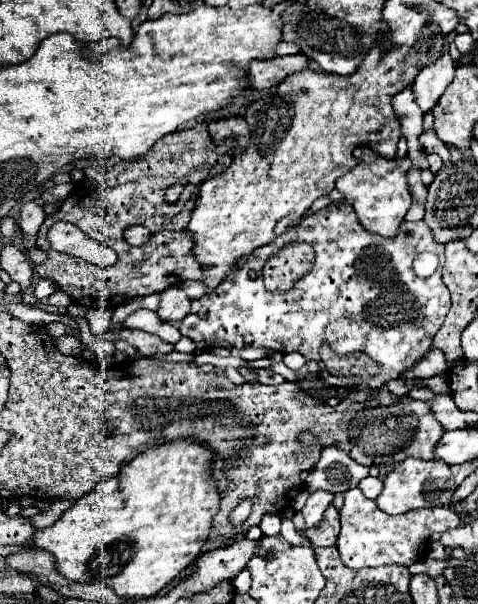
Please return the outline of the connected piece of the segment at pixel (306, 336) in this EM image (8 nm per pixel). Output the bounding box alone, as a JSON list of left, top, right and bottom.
[180,201,450,389]

